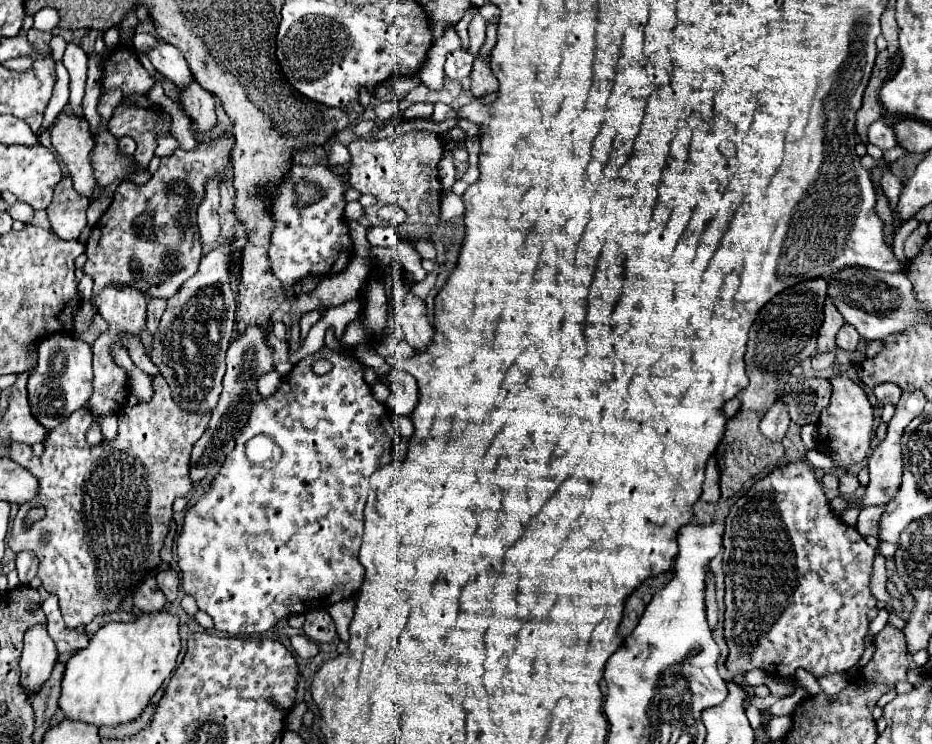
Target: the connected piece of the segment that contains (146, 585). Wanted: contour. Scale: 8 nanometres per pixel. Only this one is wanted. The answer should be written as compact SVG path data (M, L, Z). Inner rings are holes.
M149 577L149 579L145 579L139 585L139 589L137 589L135 597L133 597L133 603L143 613L157 613L157 611L163 611L165 609L167 599L165 599L163 591L157 587L155 577Z

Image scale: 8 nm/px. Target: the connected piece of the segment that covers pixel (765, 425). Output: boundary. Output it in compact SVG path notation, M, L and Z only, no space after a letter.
M777 401L769 409L769 413L765 413L765 417L761 421L761 431L771 441L781 441L785 437L789 423L791 423L791 419L789 419L789 413L787 413L787 405L783 401Z

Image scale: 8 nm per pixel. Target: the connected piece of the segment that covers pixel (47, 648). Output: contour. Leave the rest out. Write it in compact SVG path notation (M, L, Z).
M45 623L33 625L25 633L25 647L21 653L21 685L27 693L39 691L39 687L49 679L51 669L57 661L57 649L47 633Z

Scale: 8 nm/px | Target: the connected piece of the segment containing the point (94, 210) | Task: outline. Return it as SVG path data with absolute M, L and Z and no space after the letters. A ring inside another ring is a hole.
M103 187L103 189L99 191L97 201L91 201L91 205L89 205L89 209L87 209L87 219L89 219L89 225L91 225L91 227L103 217L103 213L109 209L111 201L113 201L113 199L107 195L107 191L105 191L105 187Z

